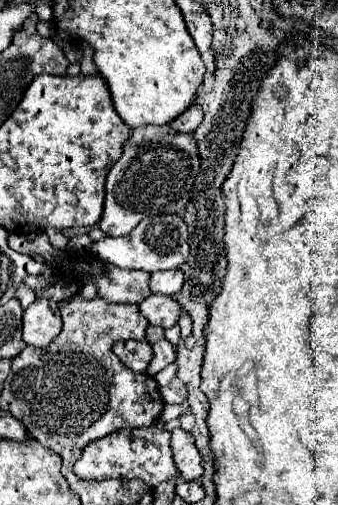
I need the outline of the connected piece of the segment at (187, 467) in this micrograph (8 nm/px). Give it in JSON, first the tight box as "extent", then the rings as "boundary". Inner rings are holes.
{"extent":[171,427,203,481],"boundary":[[[181,427],[173,429],[171,433],[171,449],[175,457],[175,465],[181,471],[181,479],[193,481],[203,475],[203,465],[201,465],[201,455],[195,447],[195,439],[191,433],[183,431]]]}

